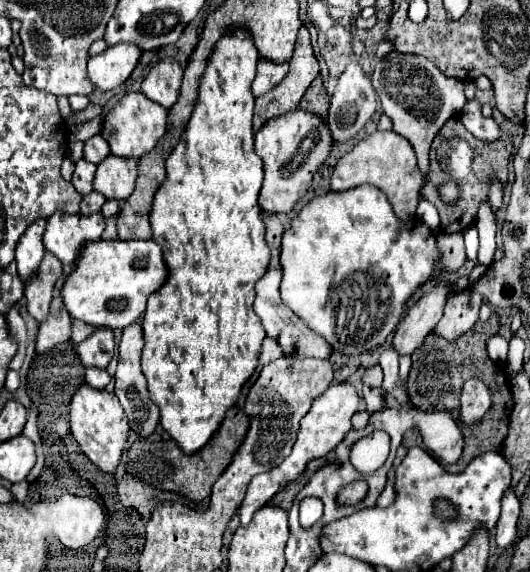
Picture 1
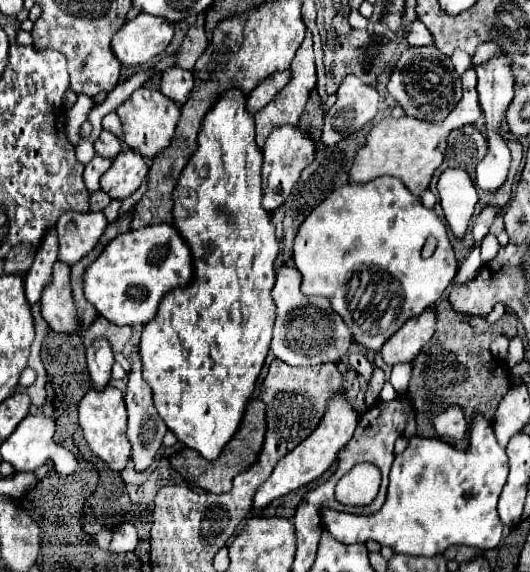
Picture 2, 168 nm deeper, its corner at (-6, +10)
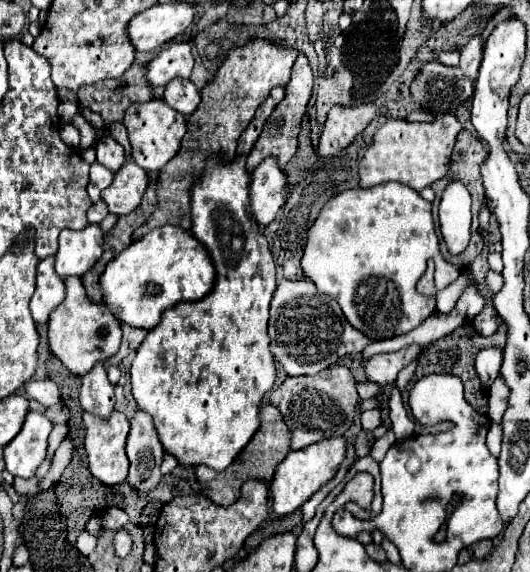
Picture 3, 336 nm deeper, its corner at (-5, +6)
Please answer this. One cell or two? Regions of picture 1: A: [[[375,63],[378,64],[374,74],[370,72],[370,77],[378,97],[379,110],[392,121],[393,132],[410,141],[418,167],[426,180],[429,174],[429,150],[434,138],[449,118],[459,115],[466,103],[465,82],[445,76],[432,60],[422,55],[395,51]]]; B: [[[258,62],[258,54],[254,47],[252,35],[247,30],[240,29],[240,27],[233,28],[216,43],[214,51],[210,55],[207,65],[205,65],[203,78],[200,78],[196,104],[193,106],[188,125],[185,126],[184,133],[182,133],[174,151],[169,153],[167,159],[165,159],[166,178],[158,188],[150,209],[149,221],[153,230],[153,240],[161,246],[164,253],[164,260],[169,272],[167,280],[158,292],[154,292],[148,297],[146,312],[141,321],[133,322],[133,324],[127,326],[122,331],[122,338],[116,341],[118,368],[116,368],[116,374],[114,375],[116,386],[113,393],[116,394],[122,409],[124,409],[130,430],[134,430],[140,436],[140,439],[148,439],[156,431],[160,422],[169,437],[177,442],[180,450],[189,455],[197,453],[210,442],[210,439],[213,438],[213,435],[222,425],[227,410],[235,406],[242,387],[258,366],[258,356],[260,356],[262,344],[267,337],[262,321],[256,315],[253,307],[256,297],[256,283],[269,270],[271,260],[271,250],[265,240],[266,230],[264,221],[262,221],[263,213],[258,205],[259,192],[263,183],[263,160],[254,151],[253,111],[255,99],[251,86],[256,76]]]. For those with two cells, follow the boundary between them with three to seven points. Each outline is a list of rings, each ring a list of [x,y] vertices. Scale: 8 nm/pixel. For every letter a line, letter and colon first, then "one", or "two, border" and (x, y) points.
A: one
B: two, border (141, 321), (143, 345), (140, 369), (146, 380), (149, 398), (158, 408), (159, 421)

